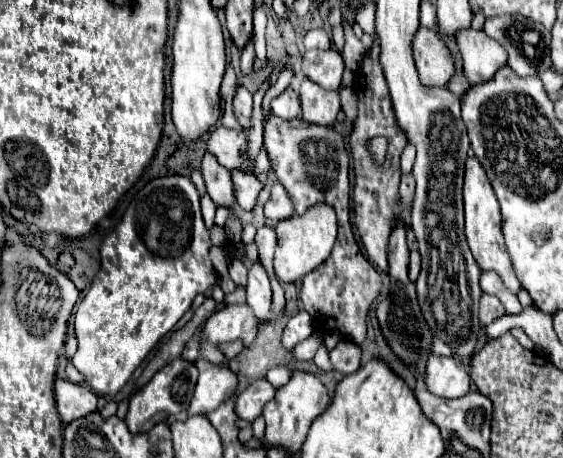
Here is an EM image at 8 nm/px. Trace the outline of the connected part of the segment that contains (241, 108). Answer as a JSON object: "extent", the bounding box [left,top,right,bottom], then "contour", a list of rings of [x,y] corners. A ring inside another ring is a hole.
{"extent":[232,85,252,129],"contour":[[[238,85],[234,101],[232,101],[232,109],[234,109],[234,117],[238,119],[238,123],[246,129],[250,123],[250,115],[252,115],[252,93],[244,85]]]}

